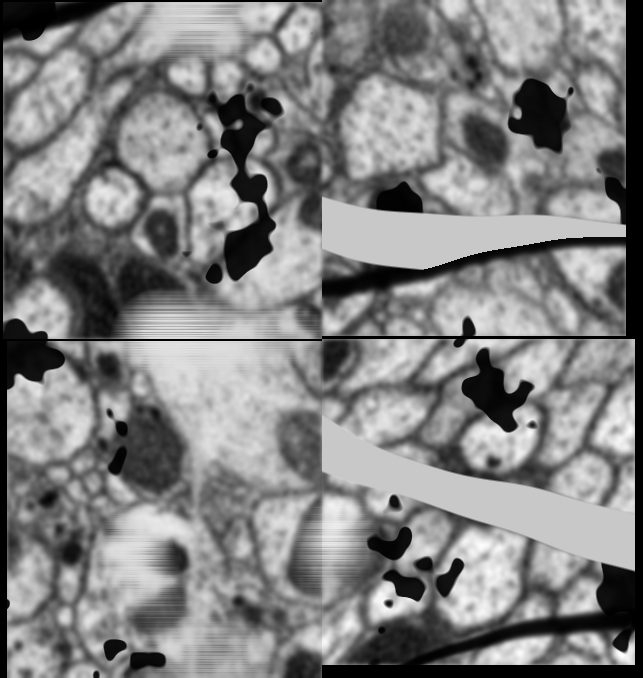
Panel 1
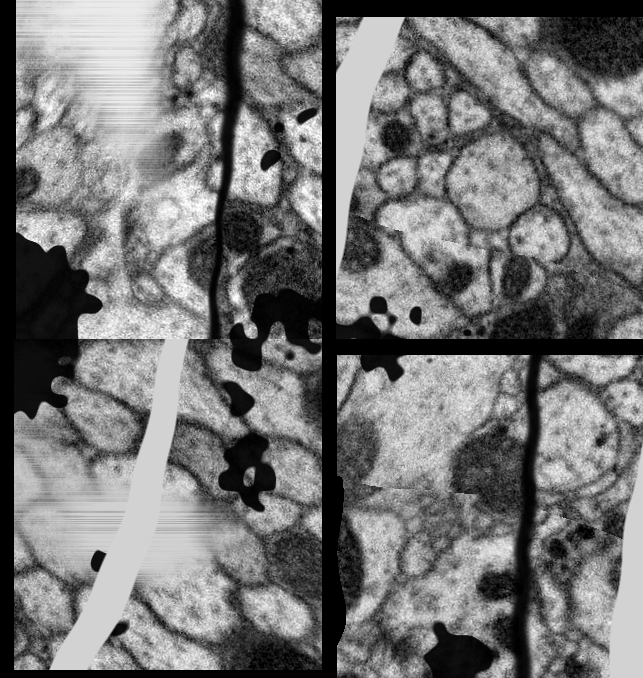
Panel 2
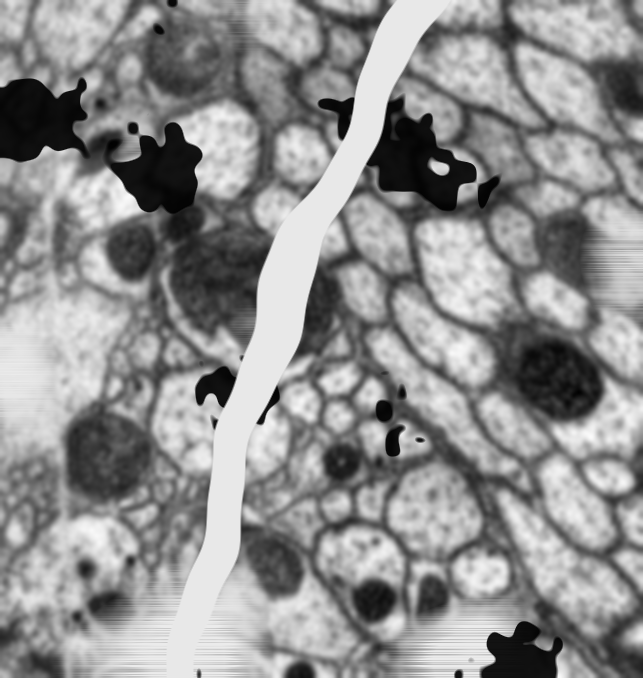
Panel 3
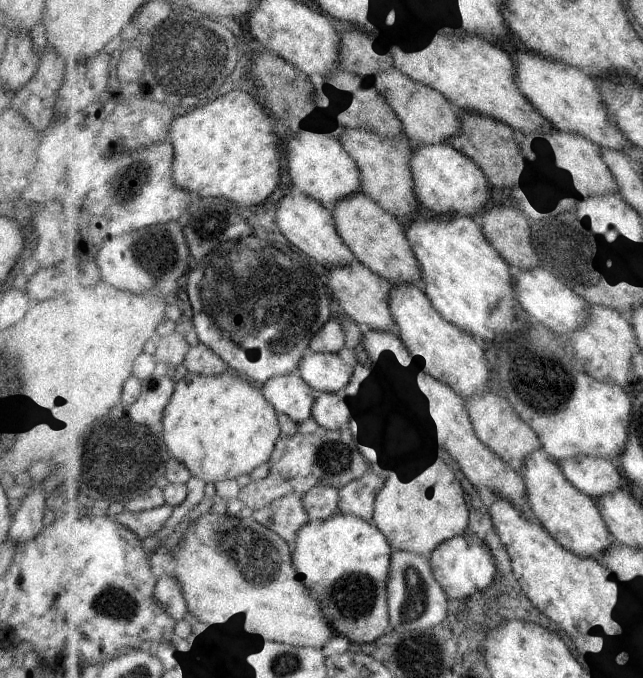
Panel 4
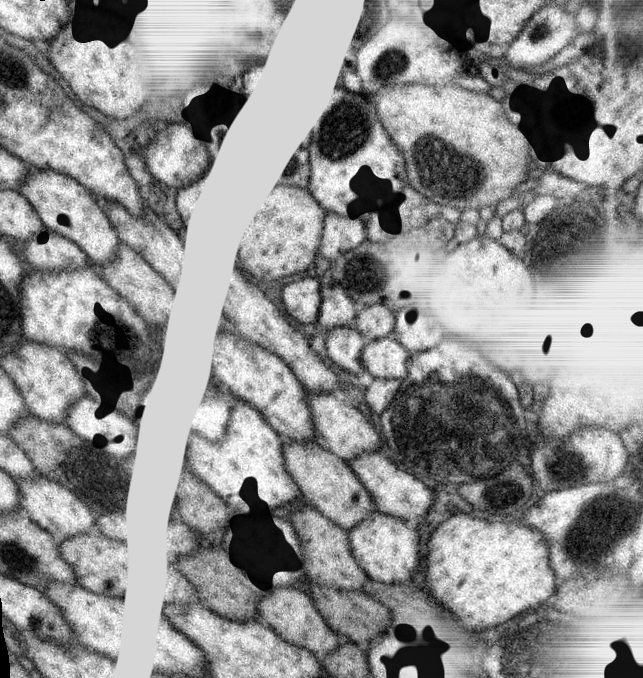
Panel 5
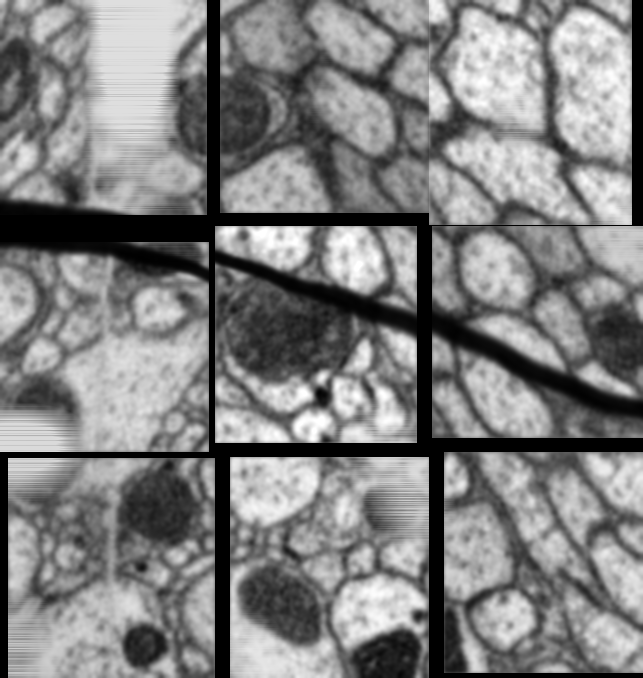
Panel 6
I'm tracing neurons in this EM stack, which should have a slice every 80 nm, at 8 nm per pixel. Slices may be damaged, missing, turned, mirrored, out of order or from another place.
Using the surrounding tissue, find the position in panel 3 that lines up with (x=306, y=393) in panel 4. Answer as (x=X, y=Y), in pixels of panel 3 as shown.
(x=317, y=397)

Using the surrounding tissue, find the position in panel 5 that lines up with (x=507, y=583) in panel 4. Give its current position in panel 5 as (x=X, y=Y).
(x=132, y=144)

